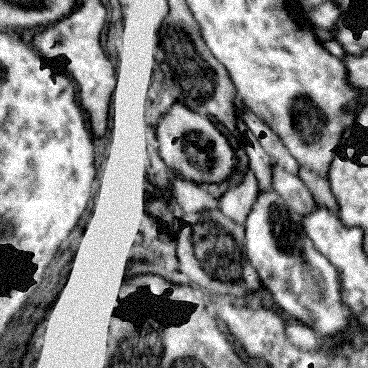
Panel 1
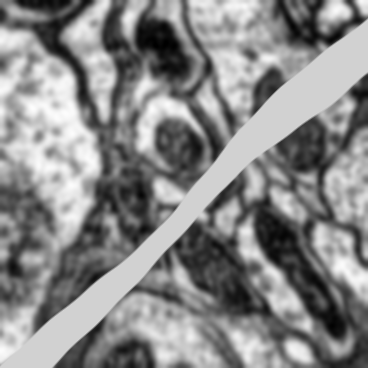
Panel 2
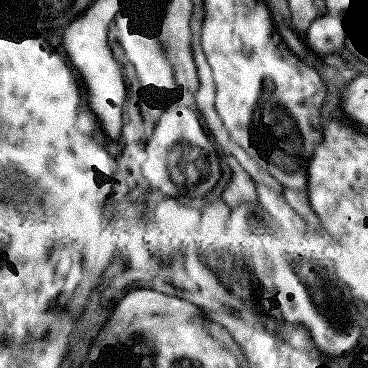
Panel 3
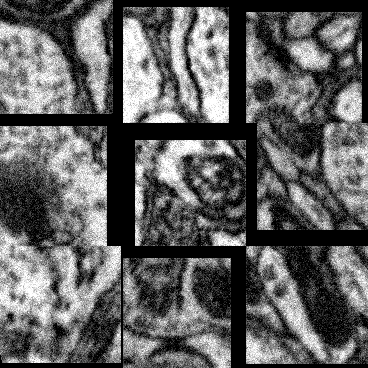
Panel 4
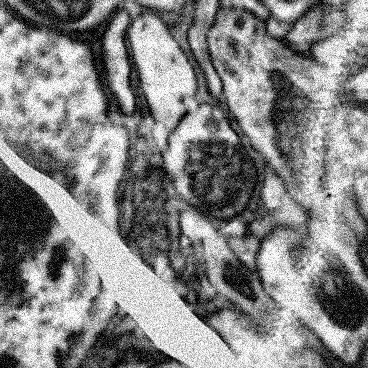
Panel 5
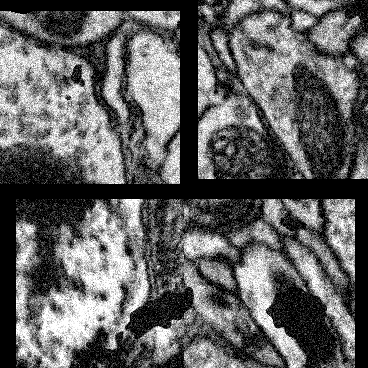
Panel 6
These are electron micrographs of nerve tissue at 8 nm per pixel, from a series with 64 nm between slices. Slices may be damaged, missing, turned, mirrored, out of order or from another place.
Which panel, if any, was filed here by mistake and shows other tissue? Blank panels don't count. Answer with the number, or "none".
none

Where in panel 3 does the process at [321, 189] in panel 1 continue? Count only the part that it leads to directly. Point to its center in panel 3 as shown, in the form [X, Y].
[299, 202]

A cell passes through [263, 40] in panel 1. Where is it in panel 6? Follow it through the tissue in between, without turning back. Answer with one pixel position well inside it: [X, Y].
[307, 102]

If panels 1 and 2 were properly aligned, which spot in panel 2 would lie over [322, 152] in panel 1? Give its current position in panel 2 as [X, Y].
[311, 159]

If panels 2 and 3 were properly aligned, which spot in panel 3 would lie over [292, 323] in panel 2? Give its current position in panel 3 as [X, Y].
[294, 310]

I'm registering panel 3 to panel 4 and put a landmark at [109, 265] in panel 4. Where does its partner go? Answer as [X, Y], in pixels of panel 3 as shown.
[111, 265]

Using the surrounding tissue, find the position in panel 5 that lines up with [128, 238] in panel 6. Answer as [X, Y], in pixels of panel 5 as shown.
[107, 216]

